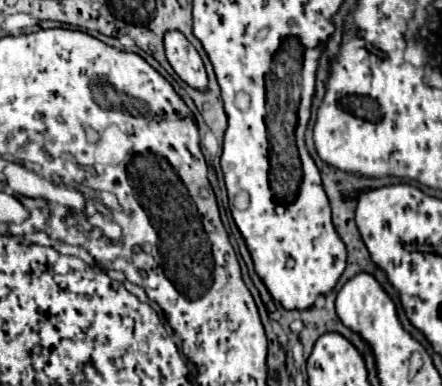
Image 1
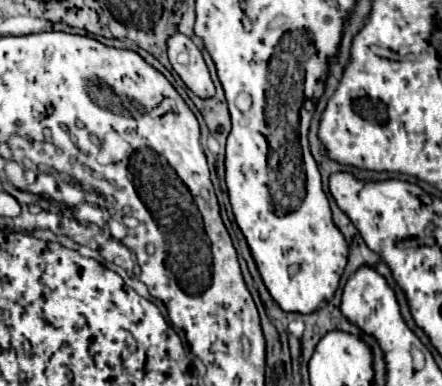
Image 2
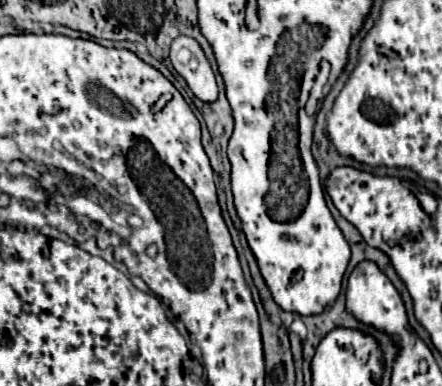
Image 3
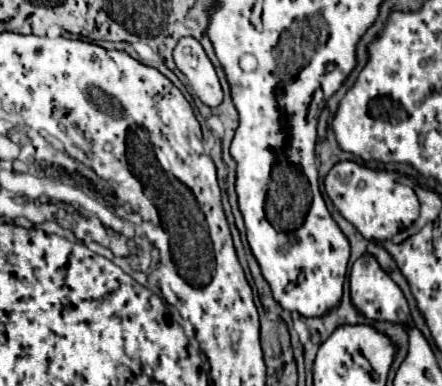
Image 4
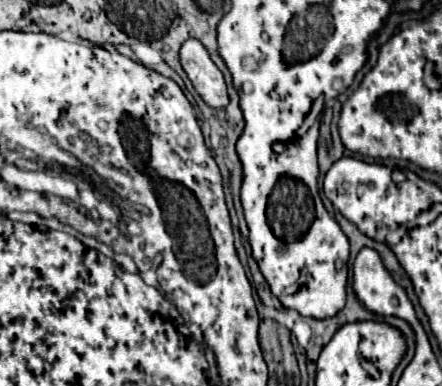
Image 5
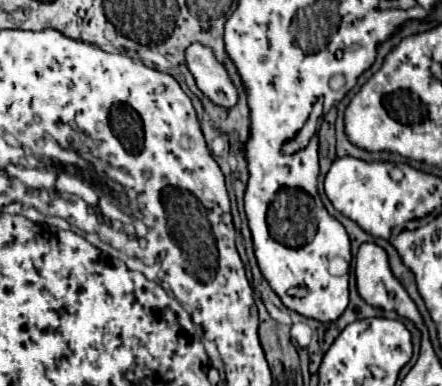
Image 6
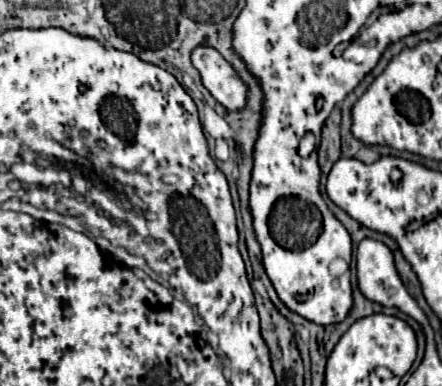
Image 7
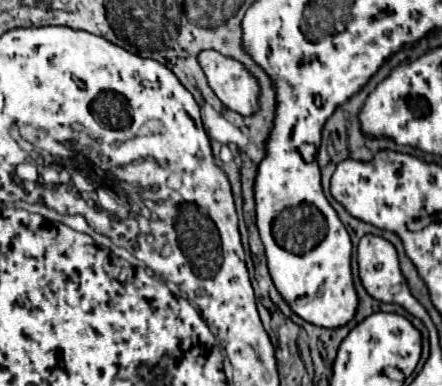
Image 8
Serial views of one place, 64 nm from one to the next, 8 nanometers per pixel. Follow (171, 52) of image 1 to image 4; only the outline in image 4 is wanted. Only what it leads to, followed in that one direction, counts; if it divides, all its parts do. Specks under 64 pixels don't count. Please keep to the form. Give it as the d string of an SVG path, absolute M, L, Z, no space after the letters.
M180 38L174 52L178 70L188 78L190 88L206 106L218 106L222 102L222 88L212 62L196 38Z

